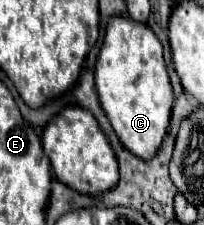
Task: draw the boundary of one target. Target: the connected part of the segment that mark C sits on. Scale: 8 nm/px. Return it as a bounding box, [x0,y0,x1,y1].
[95,16,173,158]

